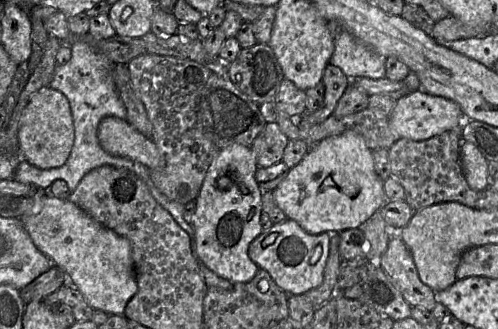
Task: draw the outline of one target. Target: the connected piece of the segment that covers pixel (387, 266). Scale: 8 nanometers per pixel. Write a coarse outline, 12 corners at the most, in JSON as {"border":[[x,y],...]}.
{"border":[[399,235],[380,268],[411,307],[434,309],[435,291],[421,281]]}

